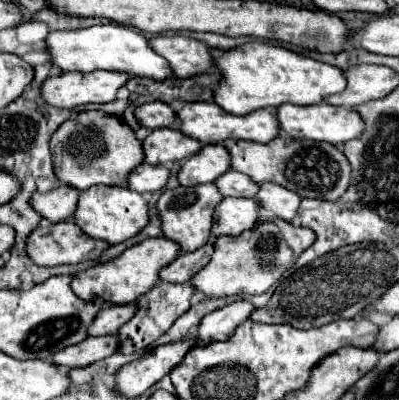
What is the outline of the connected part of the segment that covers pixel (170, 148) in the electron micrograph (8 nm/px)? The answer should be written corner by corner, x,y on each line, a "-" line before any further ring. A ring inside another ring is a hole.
155,128
145,140
145,162
149,164
167,164
181,158
189,158
201,150
201,144
195,138
185,136
175,128

